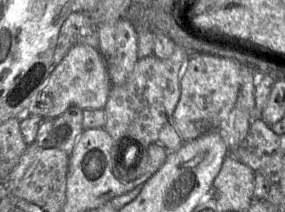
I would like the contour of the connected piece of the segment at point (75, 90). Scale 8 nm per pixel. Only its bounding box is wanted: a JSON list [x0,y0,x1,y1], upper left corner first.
[27,44,110,119]

